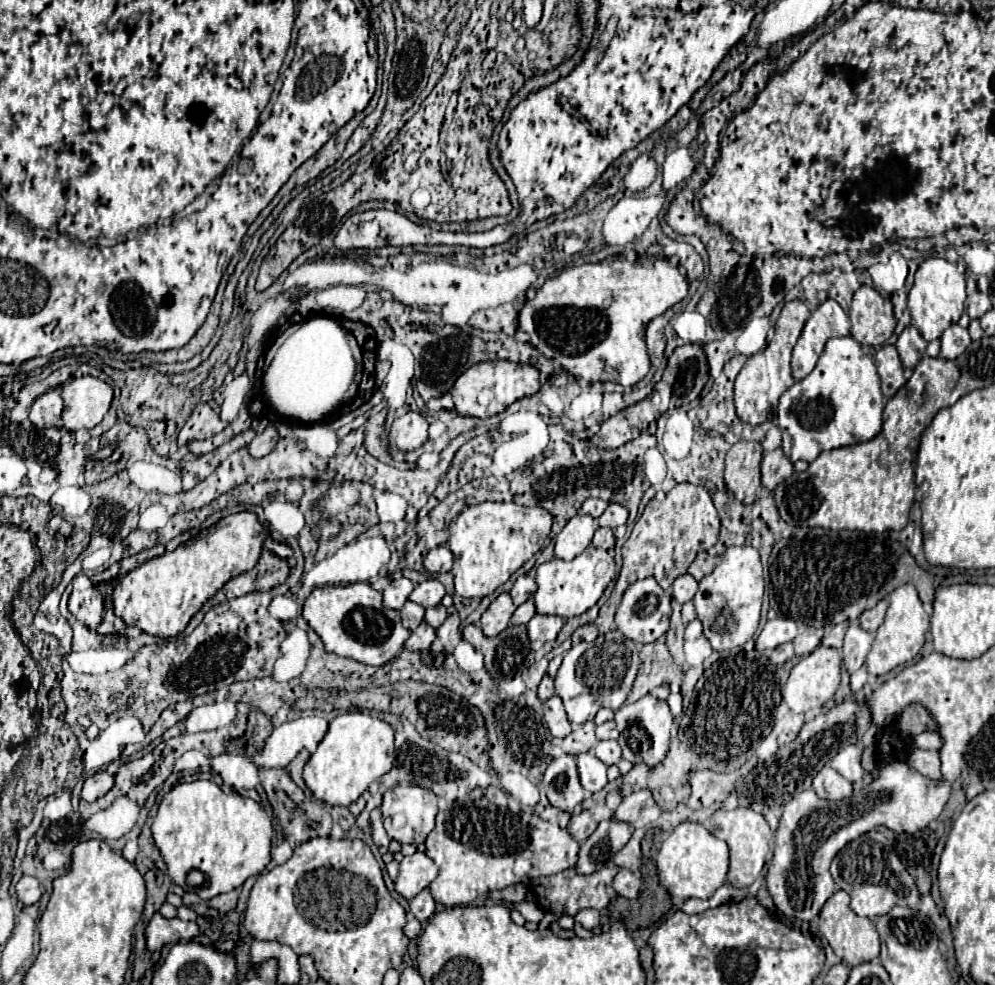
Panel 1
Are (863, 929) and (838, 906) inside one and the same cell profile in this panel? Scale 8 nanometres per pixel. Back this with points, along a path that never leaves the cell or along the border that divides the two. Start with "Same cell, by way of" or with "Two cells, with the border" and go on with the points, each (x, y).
Same cell, by way of (850, 920)

